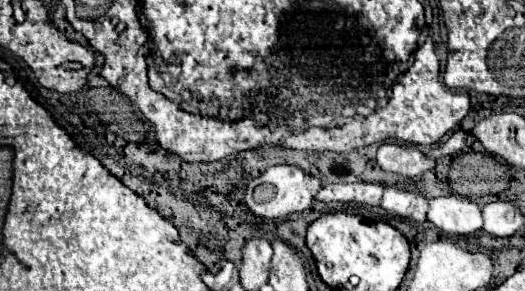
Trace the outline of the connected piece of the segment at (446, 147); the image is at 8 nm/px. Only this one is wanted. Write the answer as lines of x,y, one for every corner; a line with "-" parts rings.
455,131
447,141
443,141
443,143
439,143
437,147
433,147
433,149
429,149
427,151
427,157
429,159
441,159
441,157
445,157
445,155
453,155
453,153
457,153
457,151
461,151
463,147
467,147
467,145
471,145
475,141
475,137
473,135
469,135
467,131

